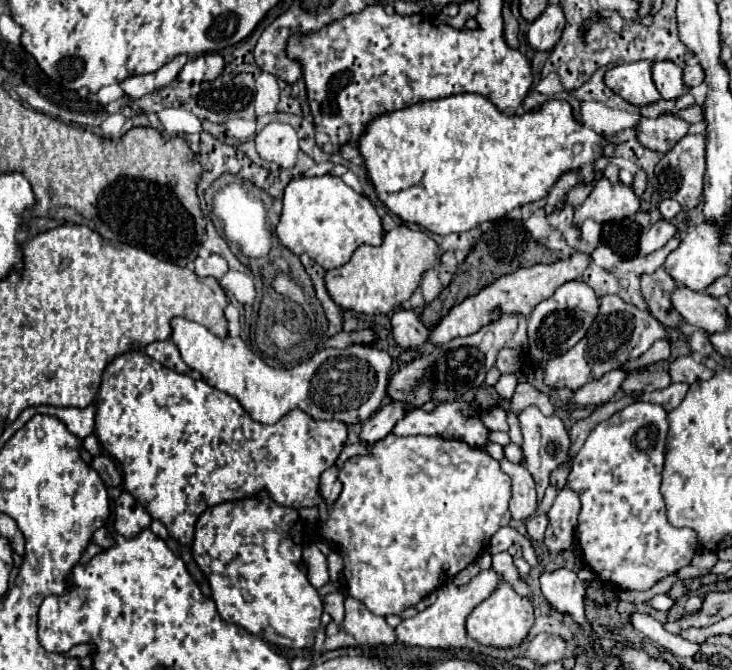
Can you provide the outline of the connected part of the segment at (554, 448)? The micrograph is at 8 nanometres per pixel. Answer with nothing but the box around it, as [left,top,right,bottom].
[518,406,570,503]

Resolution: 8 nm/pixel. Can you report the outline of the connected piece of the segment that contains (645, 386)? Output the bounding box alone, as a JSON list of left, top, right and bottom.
[622,370,670,394]

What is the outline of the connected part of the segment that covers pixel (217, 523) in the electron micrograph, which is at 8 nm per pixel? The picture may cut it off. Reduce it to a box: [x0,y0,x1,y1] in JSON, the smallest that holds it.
[192,490,322,648]

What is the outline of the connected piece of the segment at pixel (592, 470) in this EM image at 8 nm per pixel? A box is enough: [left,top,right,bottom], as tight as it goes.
[566,402,698,590]

